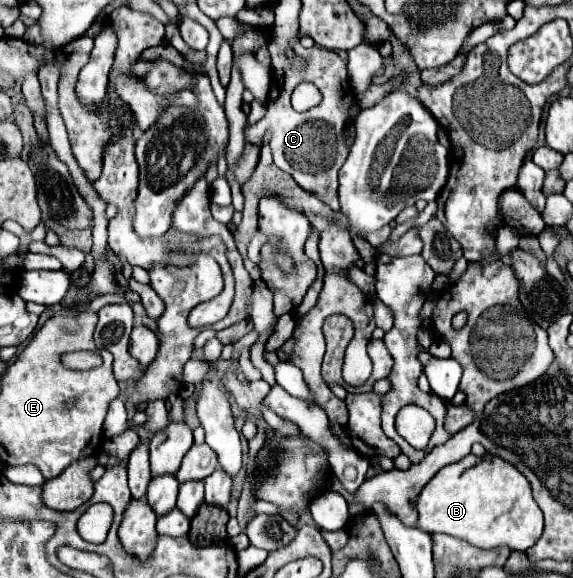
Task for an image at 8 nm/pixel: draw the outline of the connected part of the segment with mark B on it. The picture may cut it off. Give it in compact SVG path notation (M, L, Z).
M473 454L465 456L463 460L445 466L431 482L421 490L415 504L419 512L417 528L427 534L449 534L461 540L471 542L479 548L495 548L495 546L509 546L511 550L529 550L543 532L543 512L531 496L531 488L527 478L513 468L513 464L501 460L499 456L483 456L477 458Z

